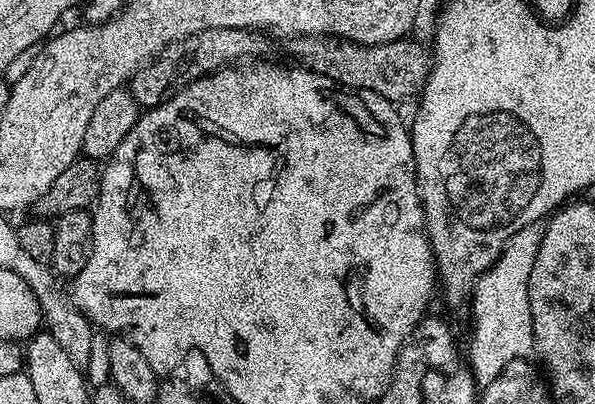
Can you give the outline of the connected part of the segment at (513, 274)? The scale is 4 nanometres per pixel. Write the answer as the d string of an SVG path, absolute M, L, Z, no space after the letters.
M538 222L516 230L516 234L512 234L512 238L507 242L497 262L483 276L478 277L478 281L474 284L473 293L468 300L470 316L474 319L470 324L470 365L468 368L479 385L485 386L494 378L499 377L504 366L508 366L508 362L524 360L535 355L534 327L528 302L528 282L532 274L532 266L540 250L543 231L543 225Z

